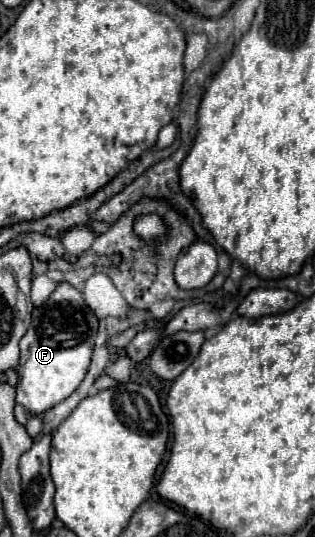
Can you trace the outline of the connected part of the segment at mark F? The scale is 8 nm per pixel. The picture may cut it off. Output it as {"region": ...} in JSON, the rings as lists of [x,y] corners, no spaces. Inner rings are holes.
{"region":[[[58,283],[48,301],[40,307],[32,309],[32,323],[26,331],[26,335],[20,339],[20,363],[18,363],[18,387],[16,387],[16,403],[24,405],[32,415],[42,415],[54,405],[62,403],[66,397],[72,395],[72,391],[82,383],[90,359],[92,359],[92,349],[94,341],[98,335],[98,317],[90,307],[86,307],[82,293],[72,287],[70,283]]]}

